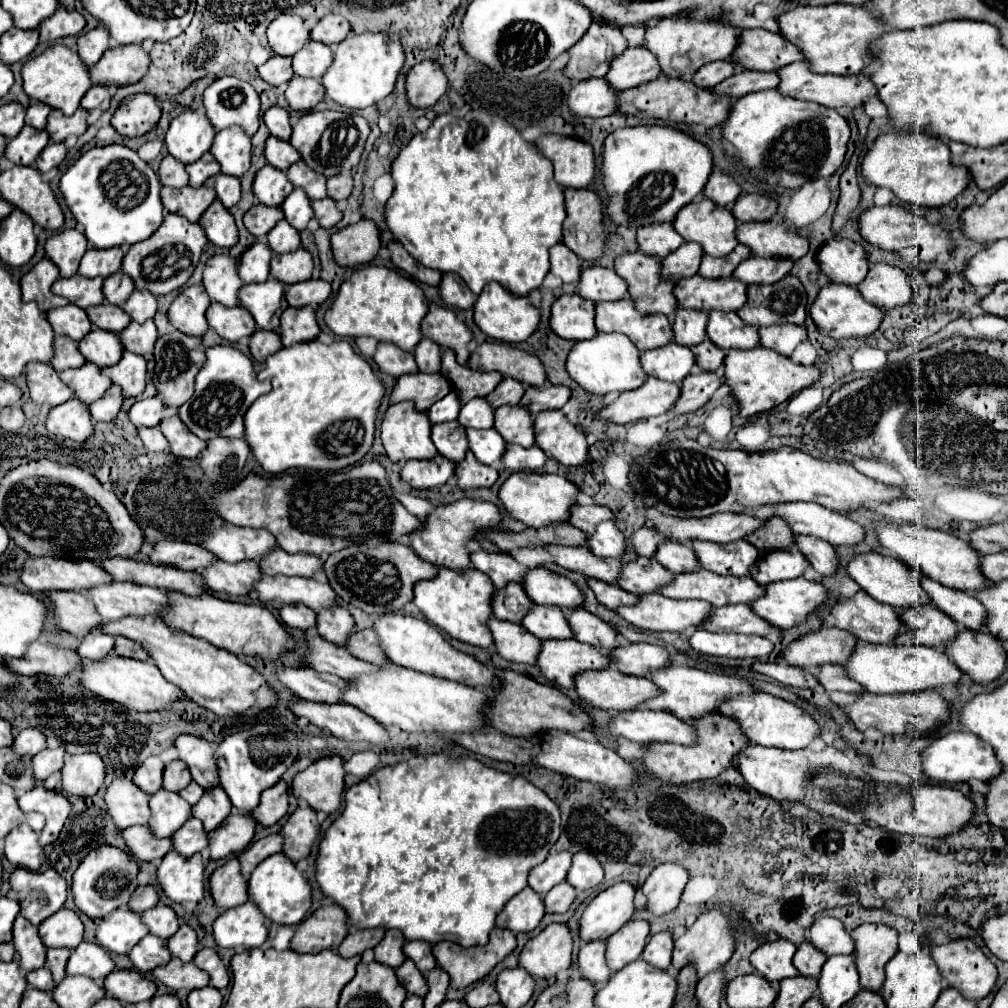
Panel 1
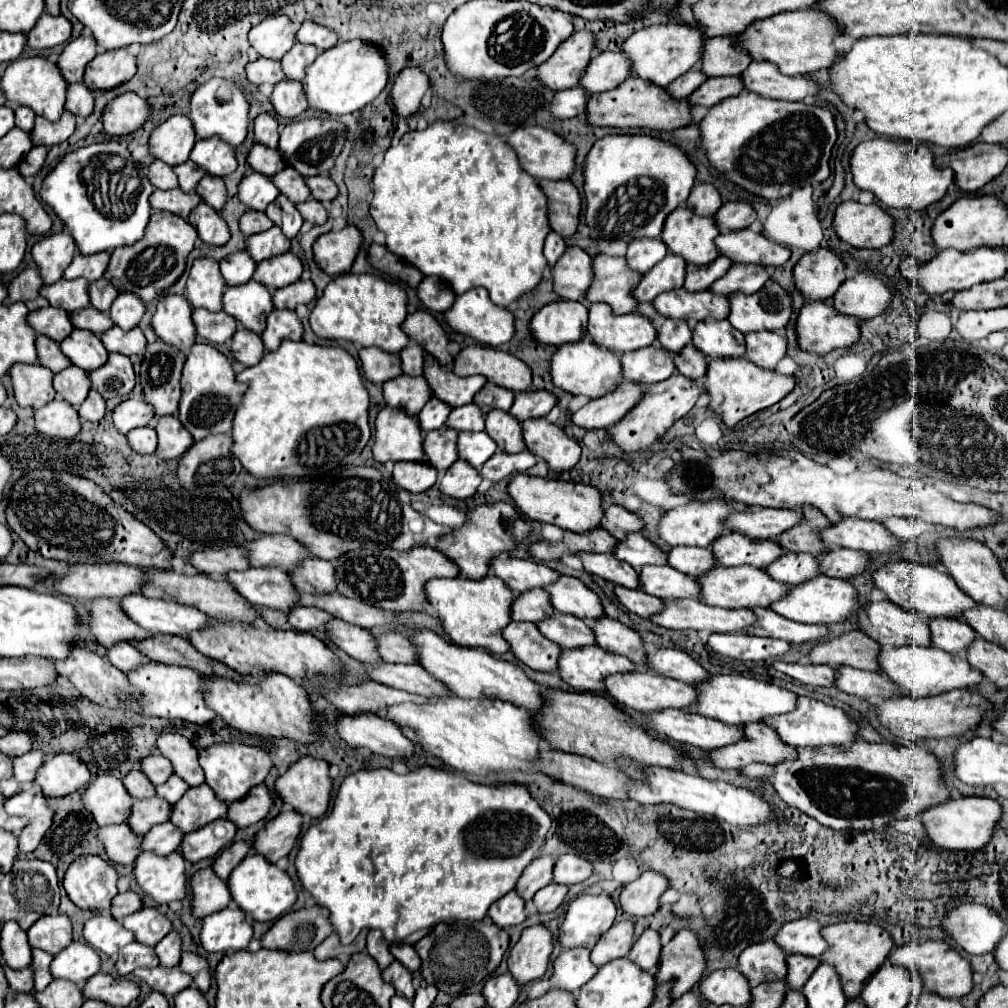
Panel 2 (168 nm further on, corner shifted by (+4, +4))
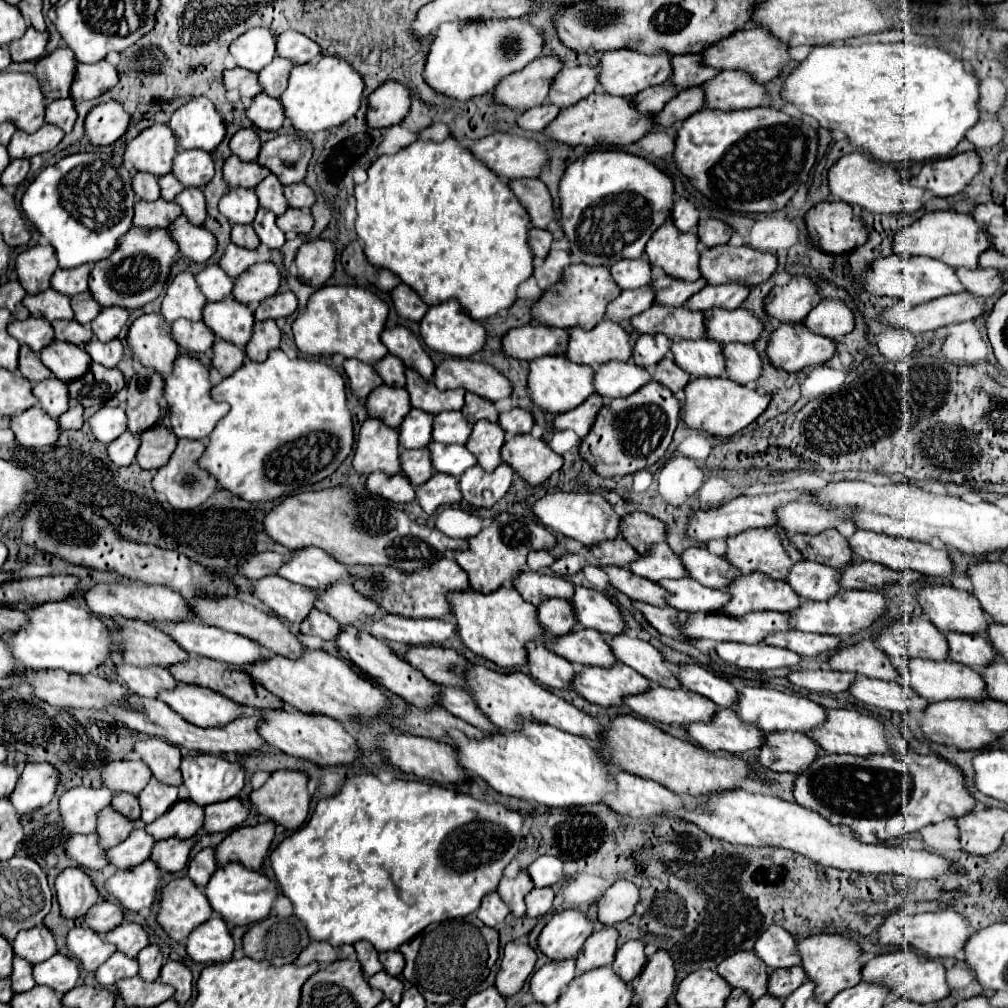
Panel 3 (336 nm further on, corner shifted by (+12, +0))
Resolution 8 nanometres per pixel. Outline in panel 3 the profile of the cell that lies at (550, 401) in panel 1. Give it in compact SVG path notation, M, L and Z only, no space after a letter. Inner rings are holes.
M510 410L510 412L504 412L500 414L500 426L504 428L506 434L528 434L534 426L534 420L532 420L532 414L526 412L526 410Z

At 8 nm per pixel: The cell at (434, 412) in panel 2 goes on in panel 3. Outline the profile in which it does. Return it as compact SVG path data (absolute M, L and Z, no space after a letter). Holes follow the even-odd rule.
M412 408L398 428L400 448L406 450L424 448L432 440L430 434L432 434L432 414Z

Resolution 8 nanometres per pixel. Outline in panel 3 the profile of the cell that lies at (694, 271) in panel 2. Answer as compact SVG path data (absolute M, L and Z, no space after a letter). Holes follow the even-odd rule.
M658 276L652 280L652 290L656 294L654 304L684 306L684 302L704 286L706 286L704 278L700 278L692 284L684 284L684 280L672 280L670 276Z

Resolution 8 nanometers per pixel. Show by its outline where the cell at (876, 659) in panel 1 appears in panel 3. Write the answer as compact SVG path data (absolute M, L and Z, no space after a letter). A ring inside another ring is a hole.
M914 658L914 660L908 660L906 666L900 668L900 672L902 672L904 682L928 702L940 702L940 700L950 700L950 698L952 700L954 698L960 698L960 700L982 700L984 698L984 688L986 688L984 678L976 670L966 668L964 664L958 664L952 660L932 662L932 660Z

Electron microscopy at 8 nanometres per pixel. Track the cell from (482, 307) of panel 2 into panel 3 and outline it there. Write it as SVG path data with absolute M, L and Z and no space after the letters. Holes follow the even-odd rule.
M448 300L428 308L424 318L420 320L420 336L424 344L434 352L456 356L456 358L470 358L484 346L486 330L480 322L474 322L464 310L460 310L460 306L454 300Z

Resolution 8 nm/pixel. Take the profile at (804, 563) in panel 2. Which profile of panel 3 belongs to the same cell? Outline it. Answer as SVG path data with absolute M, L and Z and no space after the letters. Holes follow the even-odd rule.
M802 560L792 566L788 582L794 584L794 590L808 600L826 602L840 594L840 572L832 566Z

